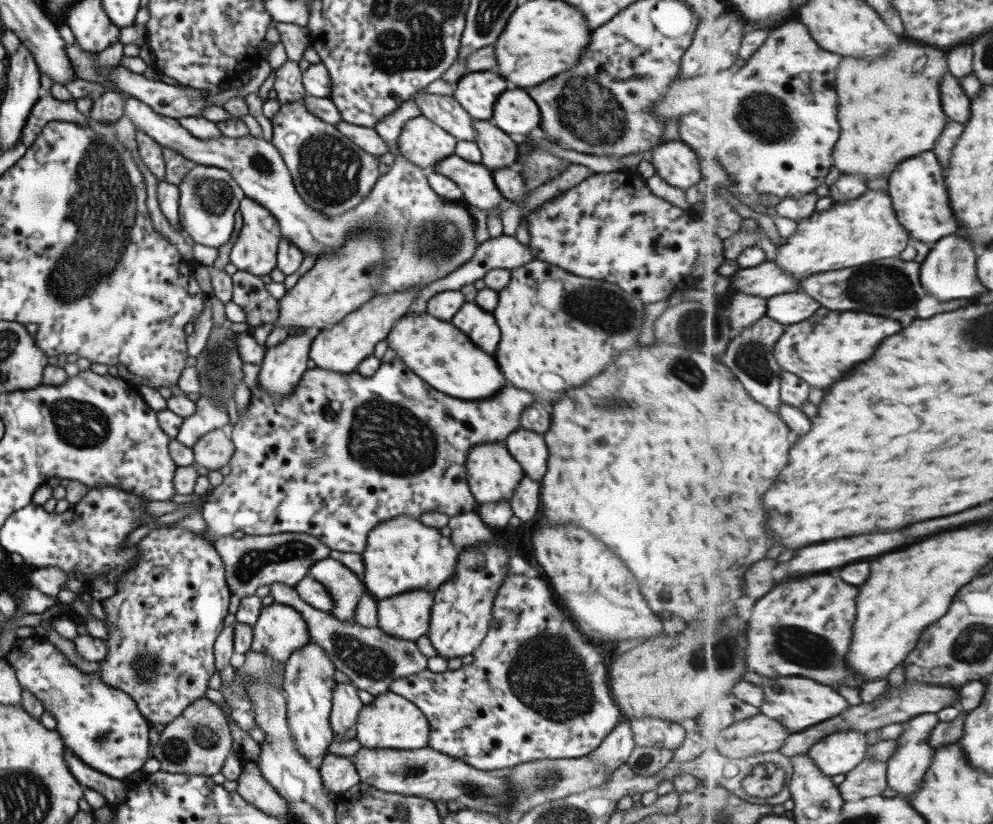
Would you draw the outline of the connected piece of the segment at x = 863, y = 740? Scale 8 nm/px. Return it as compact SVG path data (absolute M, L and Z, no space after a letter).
M850 730L849 733L822 738L812 747L809 754L827 775L847 775L866 760L869 746L867 733Z

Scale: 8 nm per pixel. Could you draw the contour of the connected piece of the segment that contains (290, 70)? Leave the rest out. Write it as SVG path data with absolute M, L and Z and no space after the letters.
M287 59L274 71L274 74L276 77L274 78L273 89L277 92L280 106L305 96L306 92L302 82L303 73L296 61Z

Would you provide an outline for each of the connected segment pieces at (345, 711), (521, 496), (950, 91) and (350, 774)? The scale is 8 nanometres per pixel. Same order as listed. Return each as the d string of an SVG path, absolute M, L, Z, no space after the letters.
M336 684L332 690L332 709L329 722L334 732L334 738L340 740L340 734L345 734L357 723L358 714L364 706L352 684Z
M524 476L512 494L510 506L512 506L511 514L517 516L522 523L532 520L542 509L541 484L532 480L530 476Z
M946 74L942 82L942 96L946 102L946 112L958 122L967 124L973 116L973 99L966 92L965 86L958 78Z
M326 755L318 766L325 789L338 794L357 786L361 780L351 758Z

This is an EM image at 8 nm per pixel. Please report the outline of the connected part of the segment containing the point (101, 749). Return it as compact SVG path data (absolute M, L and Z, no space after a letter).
M31 636L13 640L11 650L7 653L6 662L14 668L16 677L23 691L34 694L44 704L45 717L56 719L55 730L60 732L66 748L80 757L88 766L99 773L110 775L125 781L132 772L141 770L149 759L150 740L148 731L150 723L141 716L136 700L118 688L105 684L100 673L82 673L76 666L70 664L68 658L56 649L43 636Z

